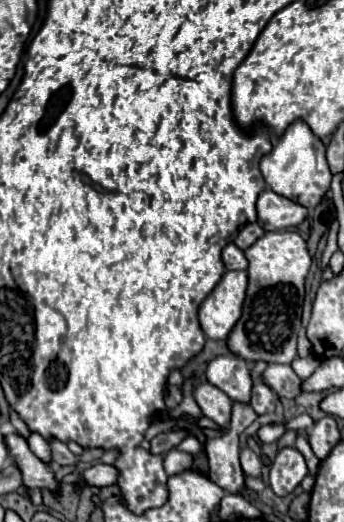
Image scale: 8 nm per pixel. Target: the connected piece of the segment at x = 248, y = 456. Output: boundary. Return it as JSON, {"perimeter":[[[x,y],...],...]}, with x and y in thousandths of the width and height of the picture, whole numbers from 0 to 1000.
{"perimeter":[[[724,856],[701,860],[701,895],[706,895],[706,906],[712,910],[730,910],[730,914],[753,914],[759,910],[759,875],[730,864]]]}

